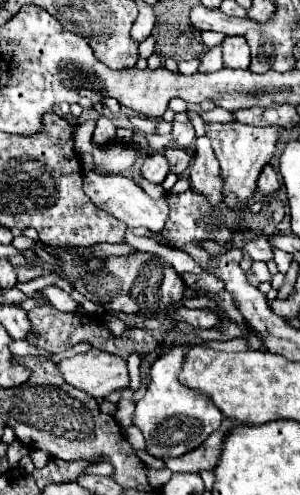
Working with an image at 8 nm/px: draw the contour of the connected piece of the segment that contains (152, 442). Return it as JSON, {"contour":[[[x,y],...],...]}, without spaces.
{"contour":[[[182,343],[182,345],[178,345],[178,347],[174,347],[174,349],[170,349],[166,355],[162,355],[162,357],[158,357],[154,363],[152,363],[152,383],[150,383],[150,387],[146,389],[146,395],[144,395],[144,399],[136,405],[136,411],[134,411],[134,425],[138,425],[142,431],[144,431],[144,437],[146,437],[146,451],[150,453],[150,455],[154,455],[154,457],[180,457],[180,455],[184,455],[184,453],[188,453],[188,451],[192,451],[192,449],[196,449],[198,445],[202,445],[206,439],[208,439],[208,435],[210,433],[214,433],[218,427],[220,427],[220,423],[222,423],[222,419],[224,419],[224,415],[222,415],[222,411],[212,403],[212,399],[204,393],[204,391],[198,391],[198,389],[188,389],[186,385],[182,385],[180,381],[178,381],[178,373],[180,373],[180,369],[182,369],[182,363],[184,363],[184,355],[186,355],[186,351],[190,349],[190,347],[194,347],[194,345],[202,345],[202,347],[206,347],[204,343]]]}

